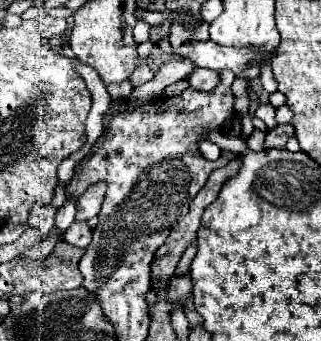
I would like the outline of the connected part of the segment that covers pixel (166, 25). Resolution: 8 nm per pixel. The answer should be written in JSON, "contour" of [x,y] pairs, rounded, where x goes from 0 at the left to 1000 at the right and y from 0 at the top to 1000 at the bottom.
{"contour":[[[533,56],[533,65],[520,59],[502,73],[477,73],[477,82],[470,82],[470,117],[495,123],[502,111],[523,111],[536,65],[539,59]]]}

